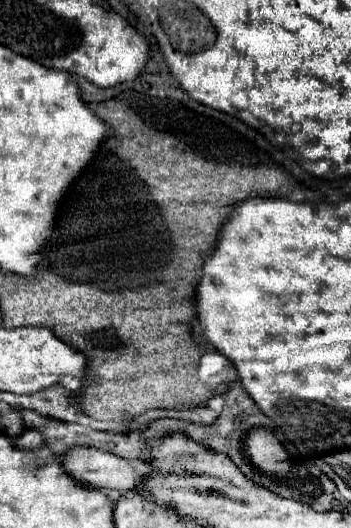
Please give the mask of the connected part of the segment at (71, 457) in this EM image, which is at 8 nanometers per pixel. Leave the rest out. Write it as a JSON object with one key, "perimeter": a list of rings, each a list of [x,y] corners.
{"perimeter":[[[91,447],[71,449],[65,455],[63,465],[71,477],[85,481],[93,489],[101,491],[133,491],[147,475],[137,471],[127,459]]]}

